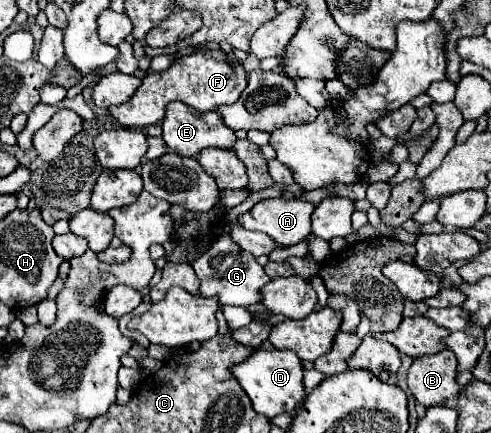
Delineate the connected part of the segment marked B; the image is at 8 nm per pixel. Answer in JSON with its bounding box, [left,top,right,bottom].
[407,348,459,408]

